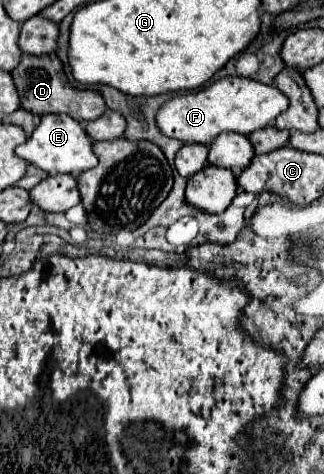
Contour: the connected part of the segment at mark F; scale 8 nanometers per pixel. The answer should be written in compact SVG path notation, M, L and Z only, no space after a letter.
M235 75L235 77L223 77L201 91L173 97L159 109L157 125L167 137L179 139L183 143L209 145L211 141L215 141L219 133L225 131L237 131L249 135L257 129L273 125L277 115L281 115L287 107L289 99L275 85L265 85L261 81Z

